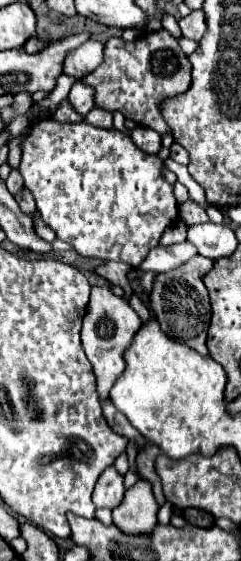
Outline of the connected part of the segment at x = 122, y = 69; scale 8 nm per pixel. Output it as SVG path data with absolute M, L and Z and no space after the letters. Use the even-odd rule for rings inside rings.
M165 29L157 33L143 33L135 41L123 41L113 37L105 45L103 63L91 71L81 83L95 89L95 105L105 111L121 111L127 119L133 119L141 127L155 129L157 133L169 133L167 123L159 113L163 97L175 97L191 85L191 63L179 49L177 39Z

